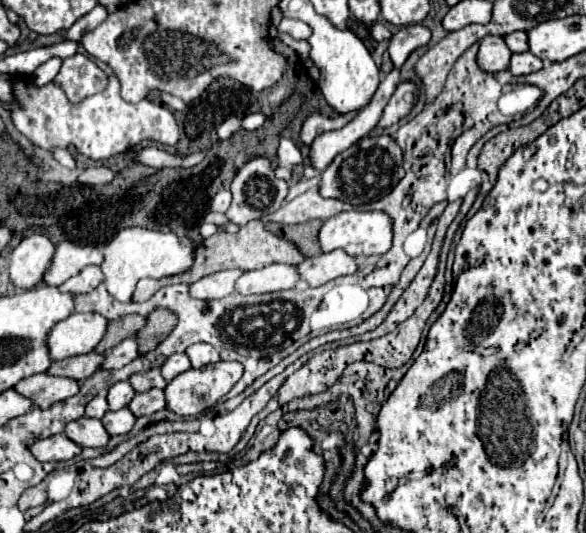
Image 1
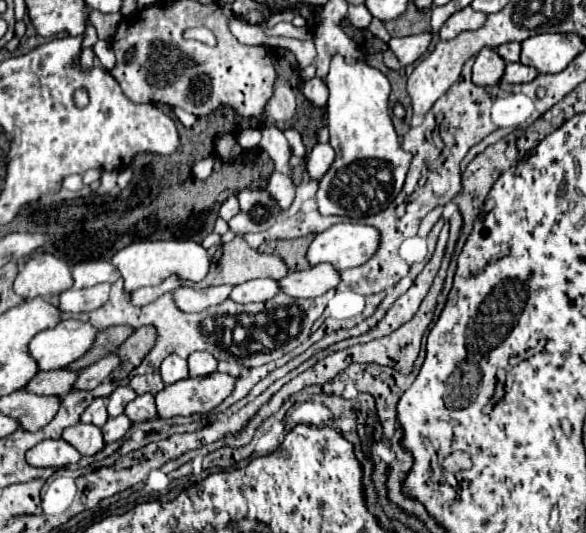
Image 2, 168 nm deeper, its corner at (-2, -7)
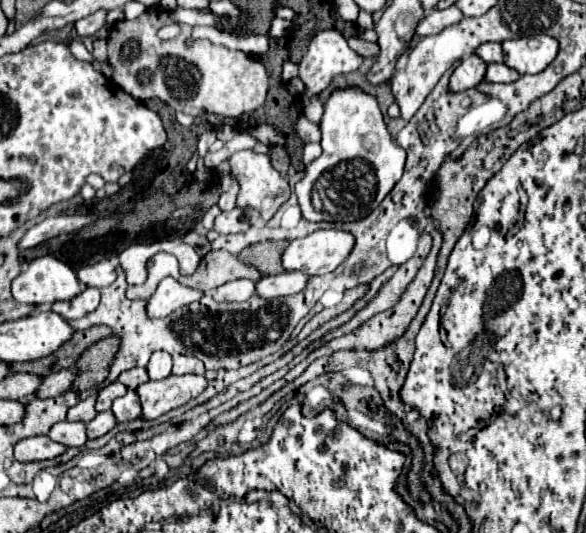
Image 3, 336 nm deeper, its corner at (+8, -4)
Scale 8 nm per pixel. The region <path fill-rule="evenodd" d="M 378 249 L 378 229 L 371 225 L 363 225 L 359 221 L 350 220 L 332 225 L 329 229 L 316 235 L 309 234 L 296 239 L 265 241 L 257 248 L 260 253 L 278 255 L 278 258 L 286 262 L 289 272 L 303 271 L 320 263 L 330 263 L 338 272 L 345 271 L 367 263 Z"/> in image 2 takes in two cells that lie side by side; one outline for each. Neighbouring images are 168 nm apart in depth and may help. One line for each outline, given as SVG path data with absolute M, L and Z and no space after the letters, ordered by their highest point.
M350 221L337 223L329 229L316 234L316 237L310 243L307 251L306 260L311 266L320 263L330 263L334 268L340 271L362 266L375 255L379 249L379 231L371 225L363 225L359 221Z
M309 234L296 239L265 241L257 250L260 253L278 255L278 258L286 262L289 272L303 271L311 267L306 255L315 237L315 234Z

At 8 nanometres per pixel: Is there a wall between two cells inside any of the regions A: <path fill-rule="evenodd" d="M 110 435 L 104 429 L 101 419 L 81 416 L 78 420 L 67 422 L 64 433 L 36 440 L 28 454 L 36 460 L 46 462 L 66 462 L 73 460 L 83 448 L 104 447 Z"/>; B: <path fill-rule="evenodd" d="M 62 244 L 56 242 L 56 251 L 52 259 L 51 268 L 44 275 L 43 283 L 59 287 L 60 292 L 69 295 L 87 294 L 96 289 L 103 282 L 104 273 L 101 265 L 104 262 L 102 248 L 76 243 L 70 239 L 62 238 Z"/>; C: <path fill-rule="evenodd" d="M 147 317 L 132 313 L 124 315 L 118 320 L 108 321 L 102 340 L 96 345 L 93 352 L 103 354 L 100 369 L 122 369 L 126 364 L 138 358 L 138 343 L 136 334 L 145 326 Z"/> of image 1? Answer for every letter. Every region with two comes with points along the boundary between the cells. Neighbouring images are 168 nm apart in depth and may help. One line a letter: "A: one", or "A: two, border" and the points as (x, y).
A: two, border (62, 433), (67, 435), (82, 449)
B: two, border (100, 267), (90, 264), (58, 286)
C: two, border (134, 337), (122, 339), (103, 355)

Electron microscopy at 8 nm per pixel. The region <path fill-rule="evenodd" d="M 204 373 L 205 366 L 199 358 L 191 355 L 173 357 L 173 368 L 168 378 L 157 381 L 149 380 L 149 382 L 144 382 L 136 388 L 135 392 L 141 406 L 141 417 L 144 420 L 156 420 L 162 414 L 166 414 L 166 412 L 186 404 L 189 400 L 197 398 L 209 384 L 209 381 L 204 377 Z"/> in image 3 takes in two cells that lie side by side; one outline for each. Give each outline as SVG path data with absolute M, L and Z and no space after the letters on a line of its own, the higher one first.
M178 355L173 357L173 368L171 375L197 374L204 375L205 366L199 358L195 356Z
M170 375L162 380L144 382L136 388L144 420L156 420L197 398L207 388L209 381L204 375Z

